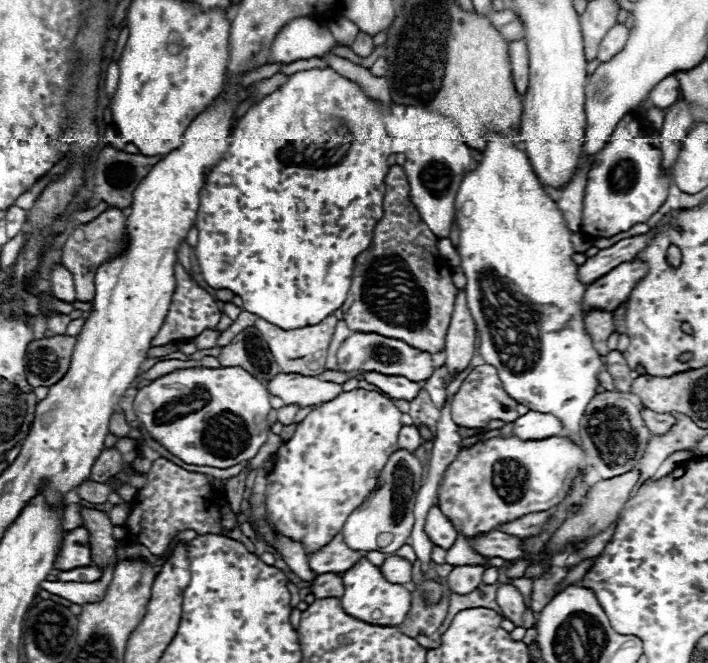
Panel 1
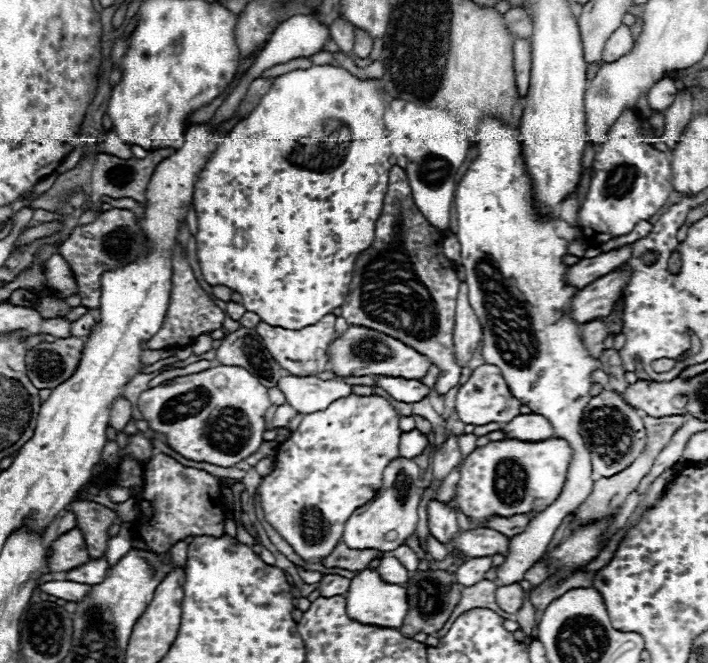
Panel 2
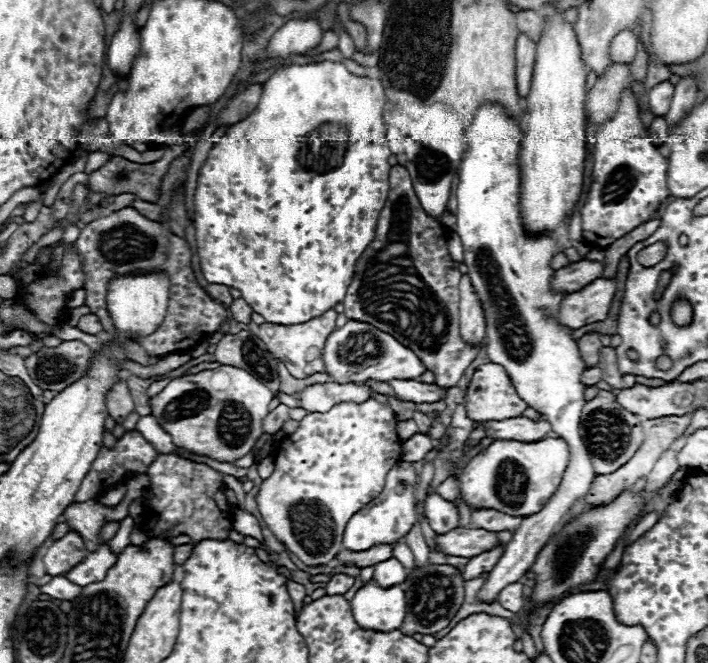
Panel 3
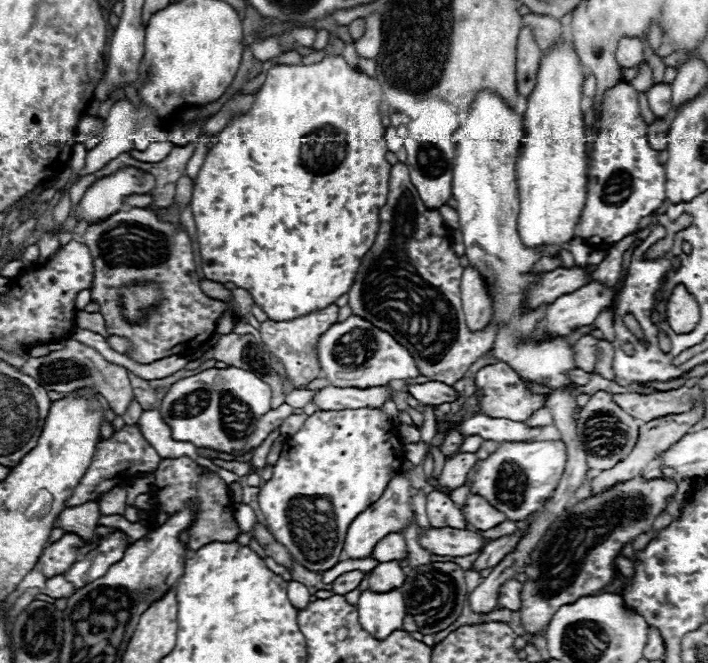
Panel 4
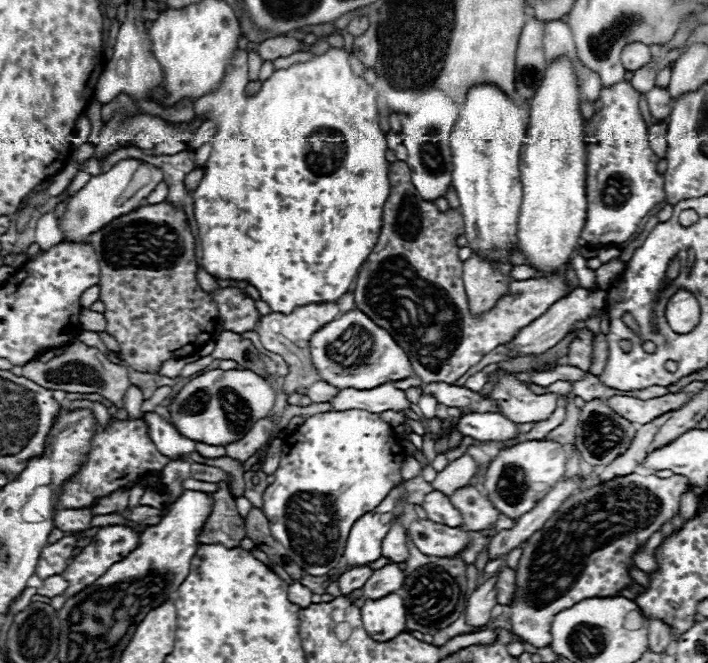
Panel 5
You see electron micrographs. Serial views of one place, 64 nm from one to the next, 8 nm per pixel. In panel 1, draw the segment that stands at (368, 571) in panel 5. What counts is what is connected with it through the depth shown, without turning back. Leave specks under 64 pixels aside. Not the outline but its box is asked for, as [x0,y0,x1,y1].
[312,572,344,598]

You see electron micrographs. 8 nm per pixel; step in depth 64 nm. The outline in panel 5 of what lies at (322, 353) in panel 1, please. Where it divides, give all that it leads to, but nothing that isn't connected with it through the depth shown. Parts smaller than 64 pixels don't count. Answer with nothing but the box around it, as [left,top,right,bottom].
[258,304,340,396]

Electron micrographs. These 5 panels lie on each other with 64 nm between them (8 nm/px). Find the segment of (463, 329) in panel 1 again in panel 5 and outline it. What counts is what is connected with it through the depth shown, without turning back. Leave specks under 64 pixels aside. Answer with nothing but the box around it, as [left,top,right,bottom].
[464,252,512,314]

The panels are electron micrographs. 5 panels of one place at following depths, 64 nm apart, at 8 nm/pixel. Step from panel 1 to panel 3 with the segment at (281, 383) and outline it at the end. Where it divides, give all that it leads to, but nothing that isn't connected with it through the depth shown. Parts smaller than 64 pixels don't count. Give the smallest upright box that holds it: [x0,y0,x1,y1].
[302,384,372,412]

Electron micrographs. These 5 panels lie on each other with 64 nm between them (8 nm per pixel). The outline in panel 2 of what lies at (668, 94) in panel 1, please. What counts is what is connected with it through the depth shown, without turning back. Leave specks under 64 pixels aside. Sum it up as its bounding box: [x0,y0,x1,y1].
[648,78,678,112]

